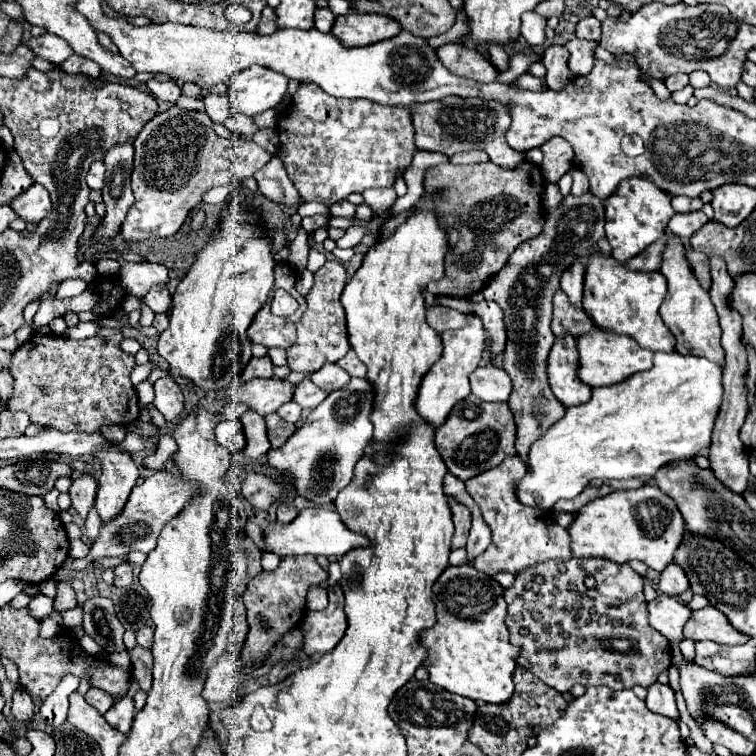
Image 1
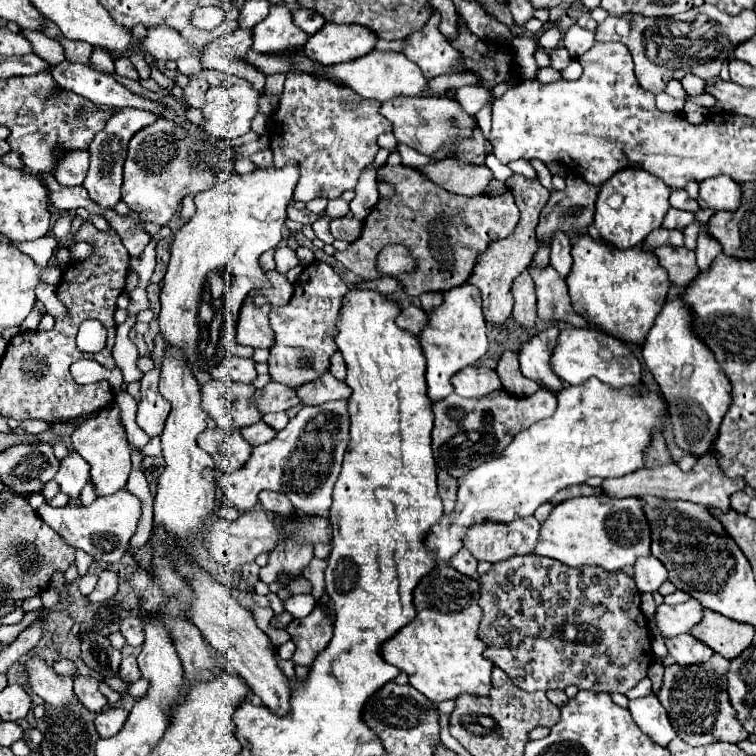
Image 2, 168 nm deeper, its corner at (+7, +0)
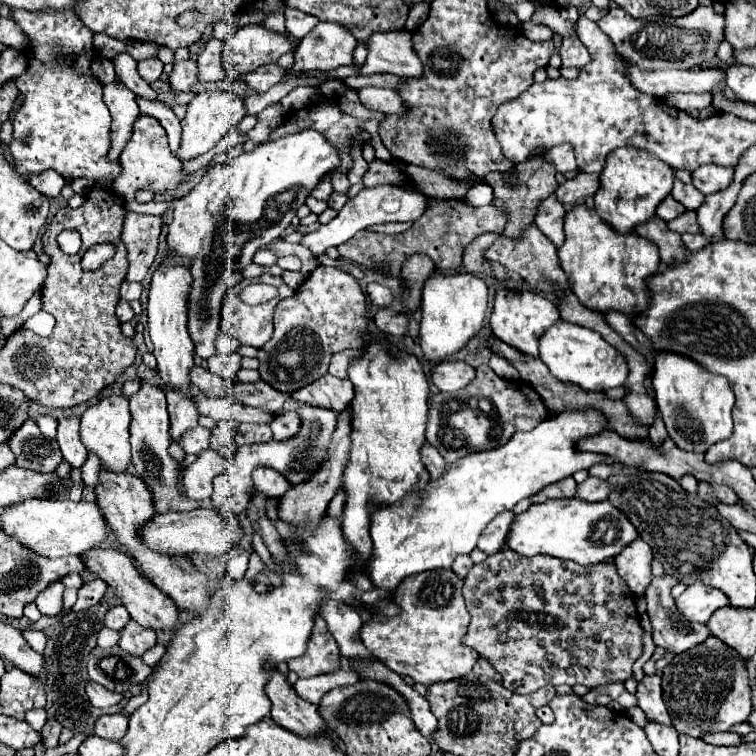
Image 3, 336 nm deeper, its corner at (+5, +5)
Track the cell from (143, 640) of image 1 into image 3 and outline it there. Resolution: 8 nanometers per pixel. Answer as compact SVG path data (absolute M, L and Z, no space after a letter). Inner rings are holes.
M118 605L118 607L112 607L112 609L106 613L104 625L110 627L110 629L114 629L114 631L122 631L122 629L128 625L130 619L132 619L132 617L130 617L130 613L126 611L126 607Z

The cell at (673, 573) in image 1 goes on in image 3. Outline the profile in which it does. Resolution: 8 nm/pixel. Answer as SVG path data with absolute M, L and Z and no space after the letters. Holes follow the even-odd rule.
M636 539L634 543L630 543L630 547L624 547L622 555L614 559L618 573L634 595L644 595L644 591L652 583L652 559L654 553L642 539Z

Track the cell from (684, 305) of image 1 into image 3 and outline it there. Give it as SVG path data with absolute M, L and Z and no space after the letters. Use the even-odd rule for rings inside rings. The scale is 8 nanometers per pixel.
M656 351L652 379L658 409L662 411L670 439L678 447L694 453L706 453L710 445L732 435L730 413L734 407L734 393L726 377L704 369L700 363L686 355L674 351Z

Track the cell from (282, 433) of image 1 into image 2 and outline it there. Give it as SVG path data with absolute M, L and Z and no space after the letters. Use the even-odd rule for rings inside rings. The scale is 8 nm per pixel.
M260 420L260 422L256 422L256 424L248 426L248 428L242 428L242 436L244 436L244 440L248 440L252 446L260 446L260 444L264 444L266 440L272 440L272 438L276 436L276 430L270 428L268 424L264 424L264 422Z

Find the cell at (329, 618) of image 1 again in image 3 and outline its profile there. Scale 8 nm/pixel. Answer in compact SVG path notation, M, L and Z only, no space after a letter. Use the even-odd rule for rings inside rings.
M322 617L314 619L312 635L306 645L306 651L302 657L290 659L288 661L290 671L298 673L298 677L312 677L312 675L322 675L322 673L332 673L340 667L340 651L326 629L326 621Z

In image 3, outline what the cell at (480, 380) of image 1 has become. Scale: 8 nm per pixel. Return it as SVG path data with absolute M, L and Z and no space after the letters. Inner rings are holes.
M442 361L432 369L432 381L440 391L460 391L476 377L476 369L464 361Z

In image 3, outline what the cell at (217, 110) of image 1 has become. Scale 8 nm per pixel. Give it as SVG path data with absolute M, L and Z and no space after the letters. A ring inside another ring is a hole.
M176 61L174 63L174 71L170 75L170 85L176 89L176 91L182 91L182 93L190 93L194 83L198 83L198 67L196 67L196 61Z

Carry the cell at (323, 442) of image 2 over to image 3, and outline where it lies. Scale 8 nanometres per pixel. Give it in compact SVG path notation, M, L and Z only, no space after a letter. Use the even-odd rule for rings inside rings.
M300 405L298 415L302 419L300 429L294 437L286 441L268 441L268 443L256 443L256 445L242 445L238 447L238 455L234 463L218 477L214 477L214 493L212 493L212 503L222 515L228 515L228 519L238 519L238 515L250 505L252 501L252 471L258 467L268 467L278 473L282 473L292 487L308 481L328 459L328 445L332 441L332 433L336 431L338 423L338 413L322 409L322 407L312 407L312 405Z

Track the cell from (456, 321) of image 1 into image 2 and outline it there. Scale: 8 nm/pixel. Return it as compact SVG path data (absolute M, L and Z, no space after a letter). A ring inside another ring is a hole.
M406 306L400 310L400 316L396 318L396 324L408 332L412 332L414 336L418 336L422 332L422 328L428 324L426 312L422 308L416 306Z

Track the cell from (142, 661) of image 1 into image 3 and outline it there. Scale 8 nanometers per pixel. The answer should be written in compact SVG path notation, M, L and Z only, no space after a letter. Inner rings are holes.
M130 621L122 631L120 631L120 641L118 647L134 657L142 657L148 649L156 645L156 633Z

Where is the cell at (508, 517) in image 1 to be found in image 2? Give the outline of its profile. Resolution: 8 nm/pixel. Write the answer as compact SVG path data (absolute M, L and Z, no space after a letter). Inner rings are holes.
M520 518L510 524L476 524L468 530L464 546L476 560L500 562L516 554L528 554L536 546L540 522L536 518Z

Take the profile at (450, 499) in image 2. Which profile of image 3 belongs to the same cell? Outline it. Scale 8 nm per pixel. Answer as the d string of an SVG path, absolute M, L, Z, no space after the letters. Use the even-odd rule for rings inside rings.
M426 443L424 447L424 465L430 471L430 477L436 481L446 473L446 461L442 459L442 455L438 455L438 451L434 447L430 447L430 443Z

